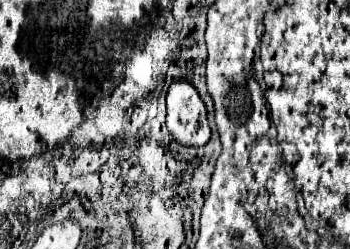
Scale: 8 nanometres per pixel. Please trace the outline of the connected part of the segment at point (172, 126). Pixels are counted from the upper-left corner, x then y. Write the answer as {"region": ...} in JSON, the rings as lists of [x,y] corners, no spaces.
{"region":[[[185,80],[173,82],[167,92],[167,130],[181,146],[205,146],[211,138],[205,104]]]}

